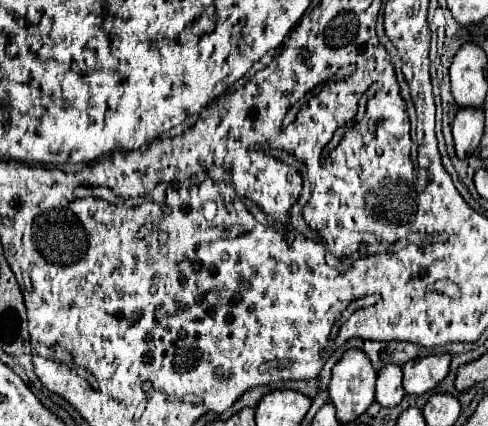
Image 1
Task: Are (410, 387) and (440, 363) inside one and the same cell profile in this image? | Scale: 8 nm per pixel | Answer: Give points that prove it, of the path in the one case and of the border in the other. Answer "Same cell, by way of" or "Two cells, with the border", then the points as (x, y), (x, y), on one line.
Same cell, by way of (431, 363)

